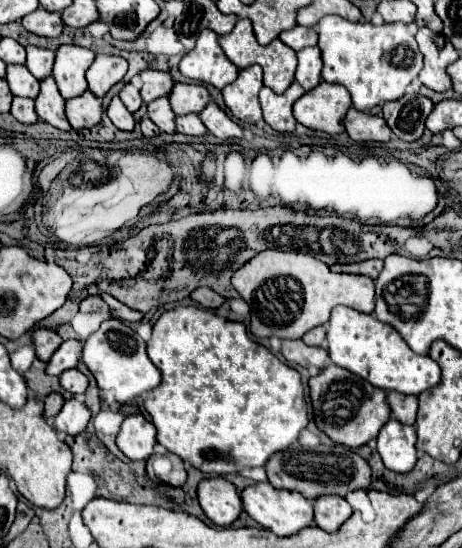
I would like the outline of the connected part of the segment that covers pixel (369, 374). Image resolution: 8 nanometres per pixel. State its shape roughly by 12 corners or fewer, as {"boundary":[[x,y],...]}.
{"boundary":[[332,309],[334,365],[384,391],[420,395],[442,371],[392,325]]}

